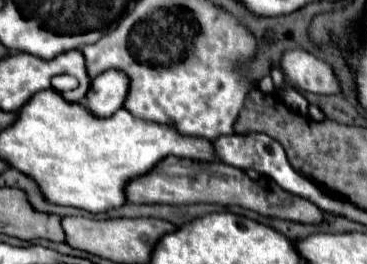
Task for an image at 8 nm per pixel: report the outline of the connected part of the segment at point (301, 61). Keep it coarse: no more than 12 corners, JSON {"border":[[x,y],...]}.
{"border":[[293,49],[281,61],[287,83],[303,91],[341,91],[333,67]]}

